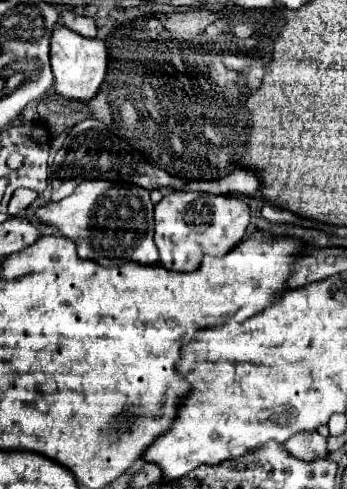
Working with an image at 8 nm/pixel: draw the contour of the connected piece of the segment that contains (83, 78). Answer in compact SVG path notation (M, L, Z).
M57 27L51 37L51 69L55 75L55 91L71 101L81 101L87 103L93 99L101 85L107 79L107 69L109 69L109 55L107 47L101 39L89 39L83 37L67 27Z

